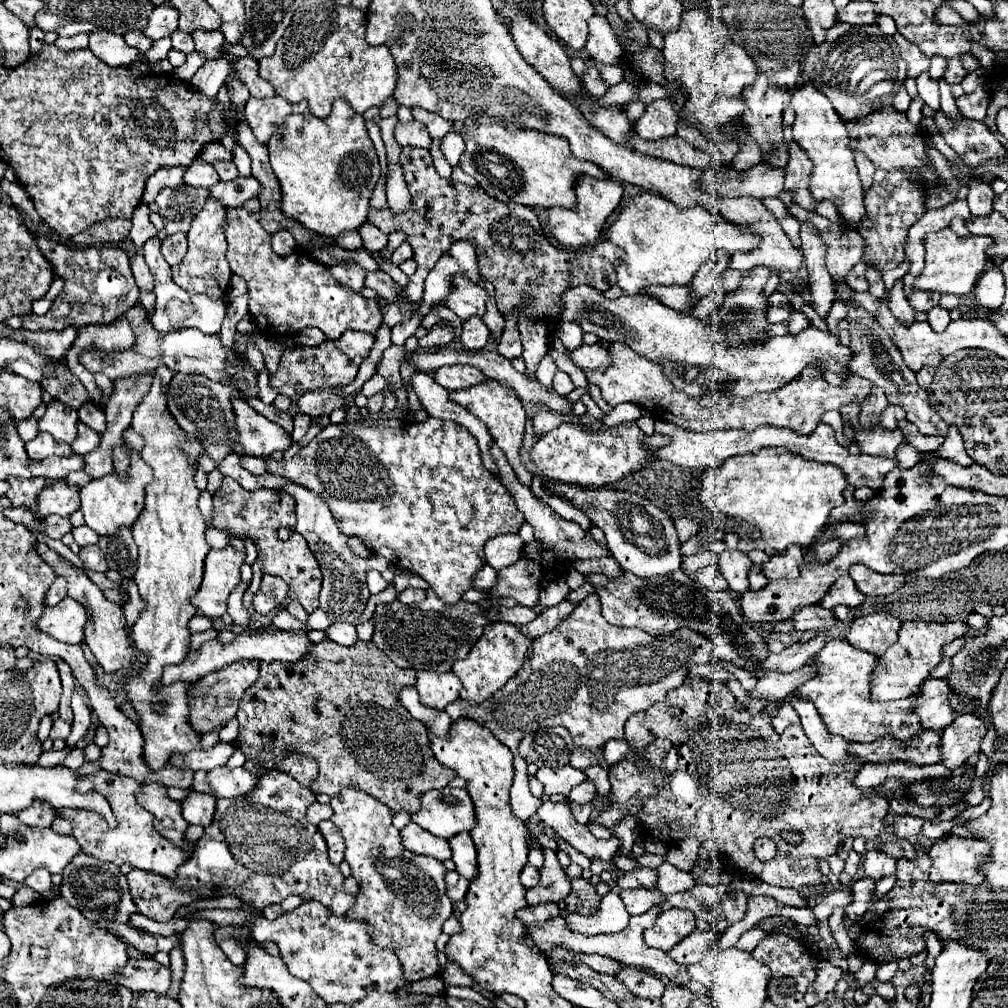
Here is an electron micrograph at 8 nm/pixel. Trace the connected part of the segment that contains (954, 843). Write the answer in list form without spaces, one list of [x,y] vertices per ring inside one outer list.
[[[945,836],[933,844],[929,856],[933,860],[929,878],[933,882],[981,884],[981,868],[977,860],[989,854],[989,844],[979,838]]]

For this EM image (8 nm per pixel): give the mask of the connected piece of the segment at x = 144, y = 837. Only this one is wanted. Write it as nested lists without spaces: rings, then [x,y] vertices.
[[[97,770],[95,774],[81,776],[81,780],[77,780],[77,792],[91,792],[91,790],[105,796],[105,800],[111,804],[111,810],[117,820],[115,830],[111,830],[105,824],[105,820],[101,820],[101,816],[97,816],[97,812],[65,810],[65,808],[61,808],[61,812],[55,810],[55,814],[63,816],[65,820],[71,822],[73,838],[81,846],[81,852],[95,856],[99,860],[105,860],[105,862],[113,862],[117,866],[131,864],[133,868],[155,872],[155,874],[161,874],[161,876],[167,876],[173,880],[177,876],[177,868],[191,856],[193,844],[189,844],[185,840],[185,848],[177,848],[173,842],[163,838],[153,828],[153,814],[147,812],[143,806],[139,806],[139,802],[135,800],[137,780],[113,774],[113,772],[105,772],[105,770]]]

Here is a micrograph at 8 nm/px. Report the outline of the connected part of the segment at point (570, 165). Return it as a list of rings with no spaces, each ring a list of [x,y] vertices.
[[[467,120],[461,128],[465,140],[465,152],[461,156],[461,170],[477,180],[477,184],[493,198],[501,202],[517,202],[531,208],[575,206],[575,180],[581,174],[607,178],[593,162],[577,160],[565,138],[541,134],[537,130],[507,130],[501,124],[477,124]]]

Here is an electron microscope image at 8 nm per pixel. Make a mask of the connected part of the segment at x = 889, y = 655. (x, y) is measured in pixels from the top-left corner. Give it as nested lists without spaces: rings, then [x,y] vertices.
[[[903,622],[903,626],[899,628],[897,644],[893,644],[885,654],[877,658],[877,668],[873,670],[871,682],[871,698],[883,702],[917,694],[921,684],[929,678],[931,668],[941,662],[941,648],[951,640],[960,638],[960,635],[966,636],[968,632],[969,627],[964,622]]]

